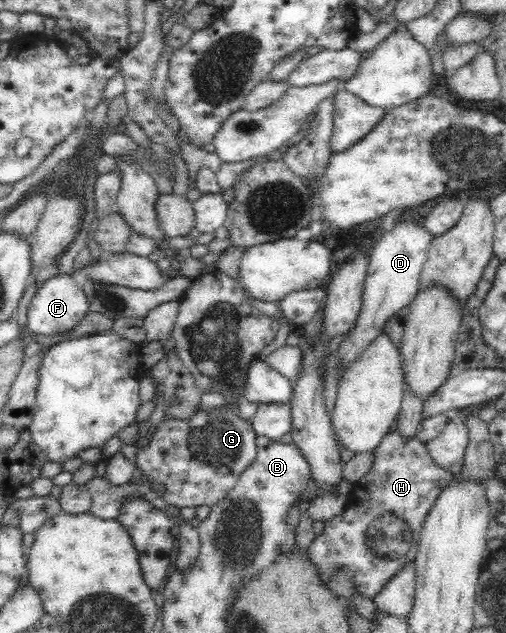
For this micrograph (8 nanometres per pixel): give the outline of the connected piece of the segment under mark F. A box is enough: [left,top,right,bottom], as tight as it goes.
[25,274,89,337]

